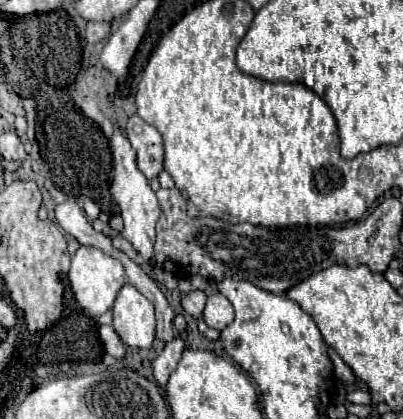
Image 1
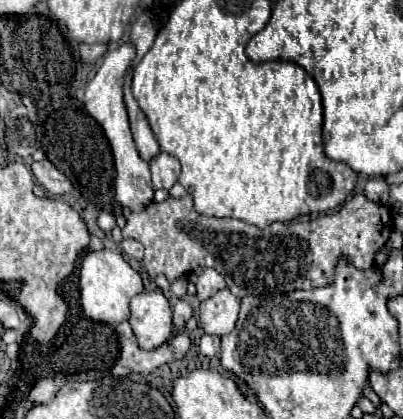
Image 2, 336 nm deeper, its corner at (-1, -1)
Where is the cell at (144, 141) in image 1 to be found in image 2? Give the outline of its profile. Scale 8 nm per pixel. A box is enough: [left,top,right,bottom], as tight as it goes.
[150,152,180,190]

